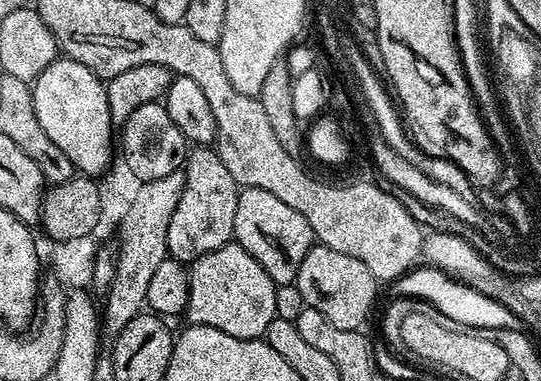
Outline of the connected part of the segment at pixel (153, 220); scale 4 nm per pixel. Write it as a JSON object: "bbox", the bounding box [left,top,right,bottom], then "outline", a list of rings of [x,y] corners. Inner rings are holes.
{"bbox":[101,171,184,334],"outline":[[[182,171],[165,174],[165,178],[148,180],[140,186],[133,204],[126,211],[123,220],[117,224],[119,229],[119,250],[115,259],[115,273],[111,285],[106,289],[107,301],[101,306],[101,324],[117,334],[134,316],[144,311],[149,290],[149,278],[153,278],[153,270],[168,259],[166,230],[169,220],[177,206],[184,184]]]}

